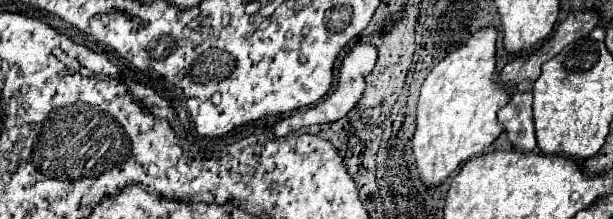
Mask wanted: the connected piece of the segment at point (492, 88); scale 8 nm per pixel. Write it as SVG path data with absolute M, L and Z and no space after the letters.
M481 27L459 49L451 51L451 55L441 59L423 81L419 103L417 103L417 129L413 137L413 153L417 159L417 169L419 169L421 179L431 187L443 183L461 163L469 161L471 157L487 153L489 145L503 131L501 123L497 121L497 111L509 103L511 93L507 85L495 79L495 69L497 69L495 43L497 43L497 29Z

